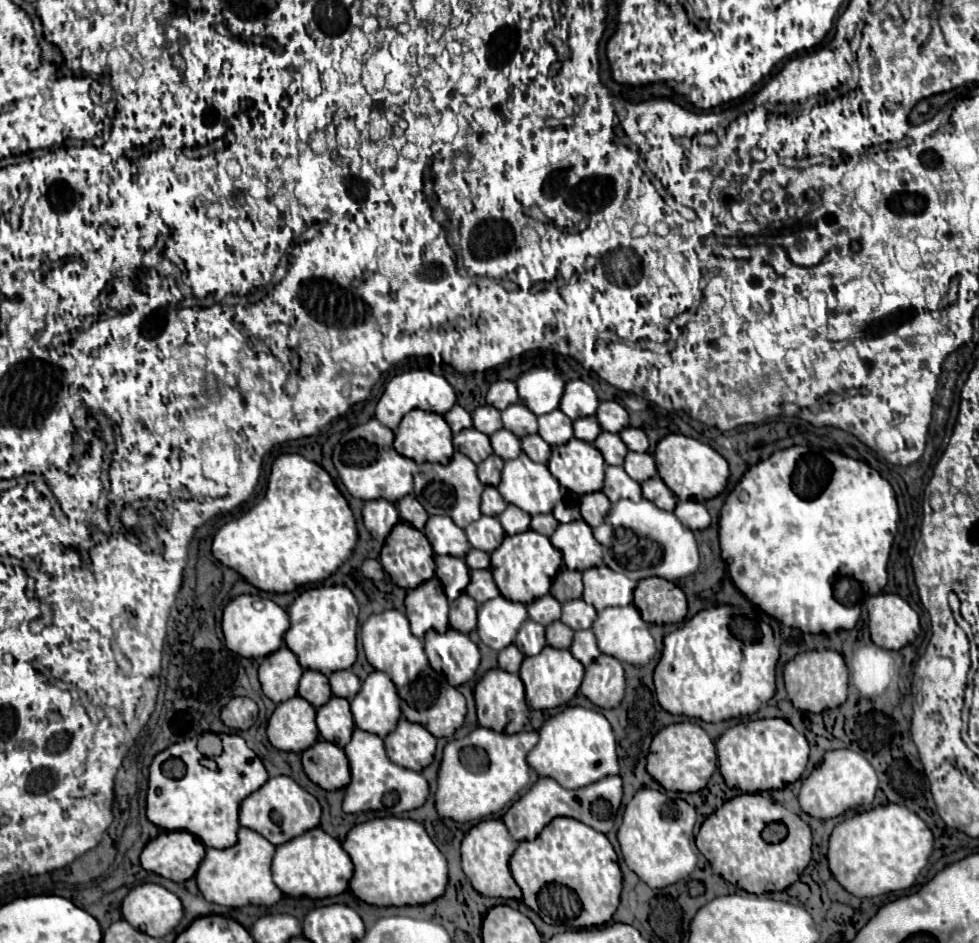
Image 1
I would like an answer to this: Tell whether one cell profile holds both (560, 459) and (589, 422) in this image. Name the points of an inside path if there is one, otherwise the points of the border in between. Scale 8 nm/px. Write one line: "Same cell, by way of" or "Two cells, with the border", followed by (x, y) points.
Two cells, with the border (574, 436), (576, 437), (576, 439), (581, 439), (582, 441), (593, 443)

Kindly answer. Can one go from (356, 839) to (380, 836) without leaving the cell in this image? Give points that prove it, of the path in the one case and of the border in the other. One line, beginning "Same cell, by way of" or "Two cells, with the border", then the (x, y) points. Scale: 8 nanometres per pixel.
Same cell, by way of (371, 843)

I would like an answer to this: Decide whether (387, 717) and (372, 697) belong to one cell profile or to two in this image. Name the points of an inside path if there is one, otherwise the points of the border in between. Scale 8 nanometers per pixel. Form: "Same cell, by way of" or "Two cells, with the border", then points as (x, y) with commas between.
Same cell, by way of (386, 717)

